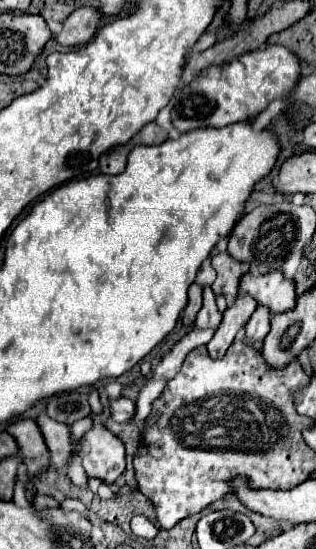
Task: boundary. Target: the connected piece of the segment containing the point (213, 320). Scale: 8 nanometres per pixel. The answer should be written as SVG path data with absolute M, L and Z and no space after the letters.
M205 287L203 291L203 307L197 313L195 319L195 329L217 329L221 323L221 313L215 305L215 295L211 291L211 287Z

